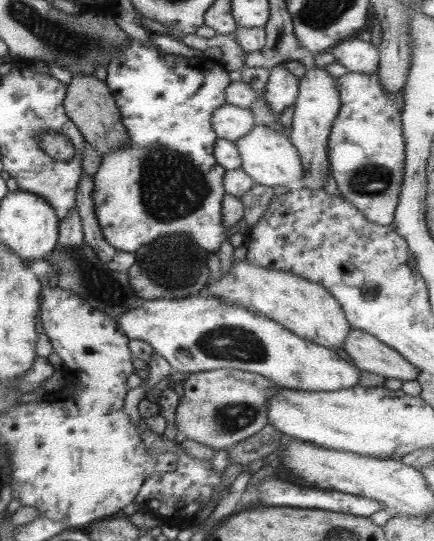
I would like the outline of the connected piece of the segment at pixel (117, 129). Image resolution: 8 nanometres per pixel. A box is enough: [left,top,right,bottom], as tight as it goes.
[63,73,128,157]

